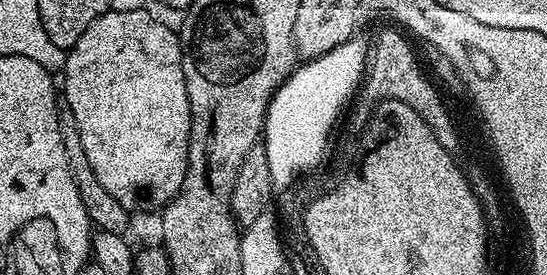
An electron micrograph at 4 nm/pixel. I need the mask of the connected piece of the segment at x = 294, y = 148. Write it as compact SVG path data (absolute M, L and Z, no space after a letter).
M353 35L323 56L299 64L276 90L268 106L262 132L275 190L293 186L299 173L306 173L327 162L332 149L332 129L360 88L369 57L369 40L367 43L359 35Z

